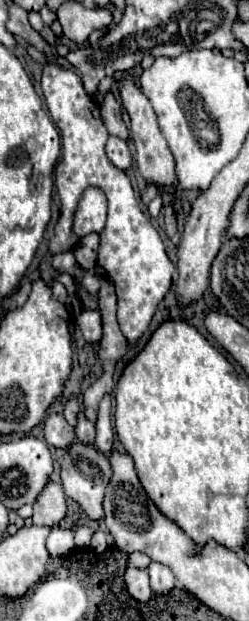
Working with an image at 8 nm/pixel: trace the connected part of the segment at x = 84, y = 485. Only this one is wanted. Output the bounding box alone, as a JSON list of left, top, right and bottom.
[61,443,111,519]

